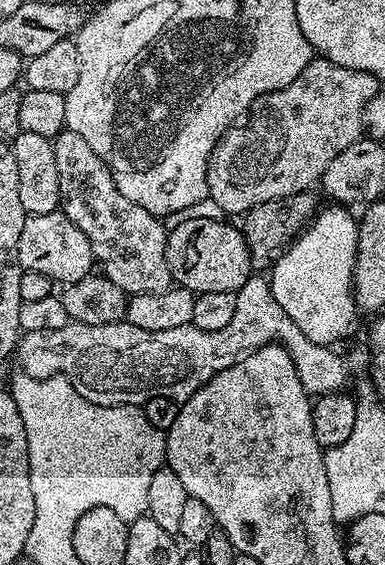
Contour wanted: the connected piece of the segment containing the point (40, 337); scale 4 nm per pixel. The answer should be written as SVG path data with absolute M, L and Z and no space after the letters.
M264 276L249 278L248 283L236 291L234 317L230 319L230 324L226 324L226 328L218 328L218 332L202 332L202 328L194 328L192 325L166 328L166 332L146 332L146 328L134 328L134 324L127 320L93 326L69 321L68 325L57 330L21 333L18 355L20 354L19 369L23 374L31 378L53 378L60 374L70 380L78 396L90 400L90 404L143 407L144 402L154 396L166 396L177 404L182 404L218 372L230 368L250 352L273 344L282 345L286 352L290 352L294 368L298 372L298 380L302 382L302 388L309 396L335 394L345 389L344 381L350 378L345 359L341 355L339 358L335 349L319 346L302 336L302 328L298 328L298 324L294 324L294 320L290 320L290 316L282 312L278 300L274 300L269 279Z

